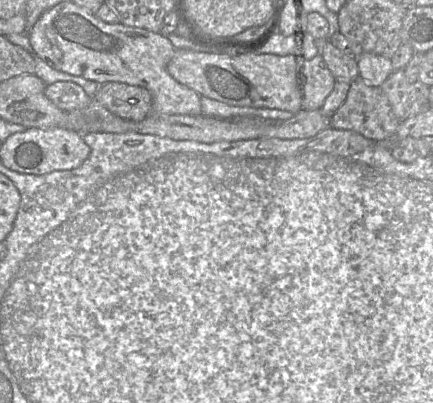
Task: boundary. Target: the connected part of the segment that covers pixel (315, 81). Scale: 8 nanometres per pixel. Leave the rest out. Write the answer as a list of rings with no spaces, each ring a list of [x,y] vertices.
[[[322,55],[306,59],[295,56],[300,73],[302,109],[320,109],[333,91],[336,79],[327,67]]]

